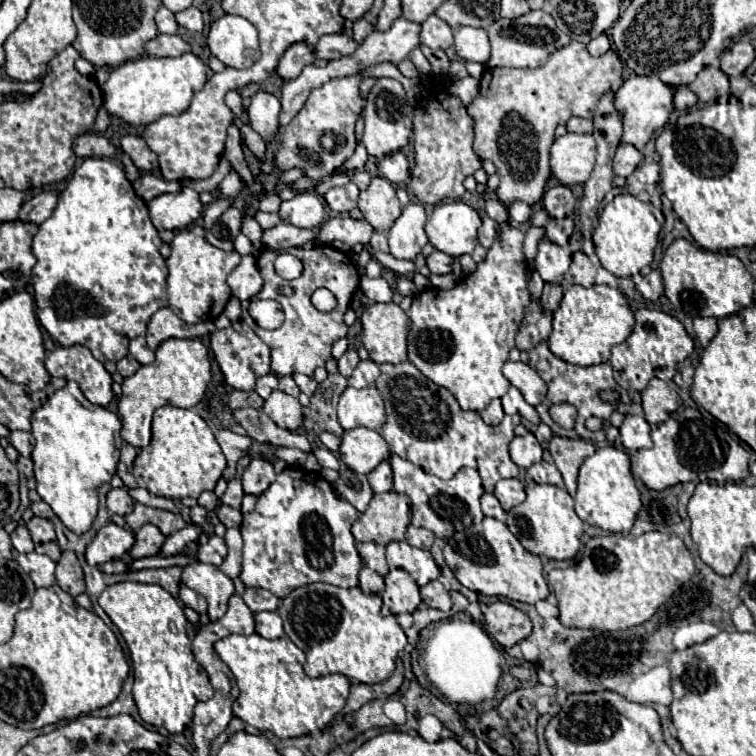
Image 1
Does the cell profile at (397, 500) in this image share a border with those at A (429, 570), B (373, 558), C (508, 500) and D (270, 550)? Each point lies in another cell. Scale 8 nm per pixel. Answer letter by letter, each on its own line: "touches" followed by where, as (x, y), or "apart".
A: touches (394, 540)
B: touches (371, 541)
C: apart
D: touches (351, 526)

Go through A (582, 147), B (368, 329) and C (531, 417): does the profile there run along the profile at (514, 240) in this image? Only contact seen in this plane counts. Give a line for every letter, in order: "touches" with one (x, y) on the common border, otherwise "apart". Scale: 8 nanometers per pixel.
A: apart
B: touches (407, 335)
C: touches (504, 393)

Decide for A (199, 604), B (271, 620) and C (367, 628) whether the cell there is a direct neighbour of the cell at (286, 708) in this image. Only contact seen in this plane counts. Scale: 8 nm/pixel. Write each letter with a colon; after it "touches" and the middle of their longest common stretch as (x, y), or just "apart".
A: apart
B: touches (268, 638)
C: touches (304, 663)

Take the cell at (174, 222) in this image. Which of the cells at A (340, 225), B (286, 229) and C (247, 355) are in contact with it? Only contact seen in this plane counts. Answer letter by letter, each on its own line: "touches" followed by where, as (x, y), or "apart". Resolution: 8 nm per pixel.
A: apart
B: apart
C: apart

